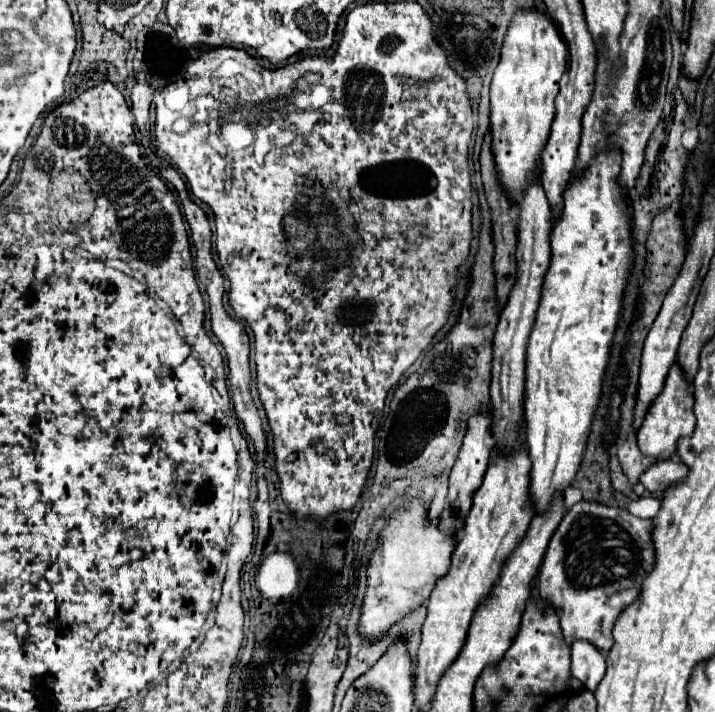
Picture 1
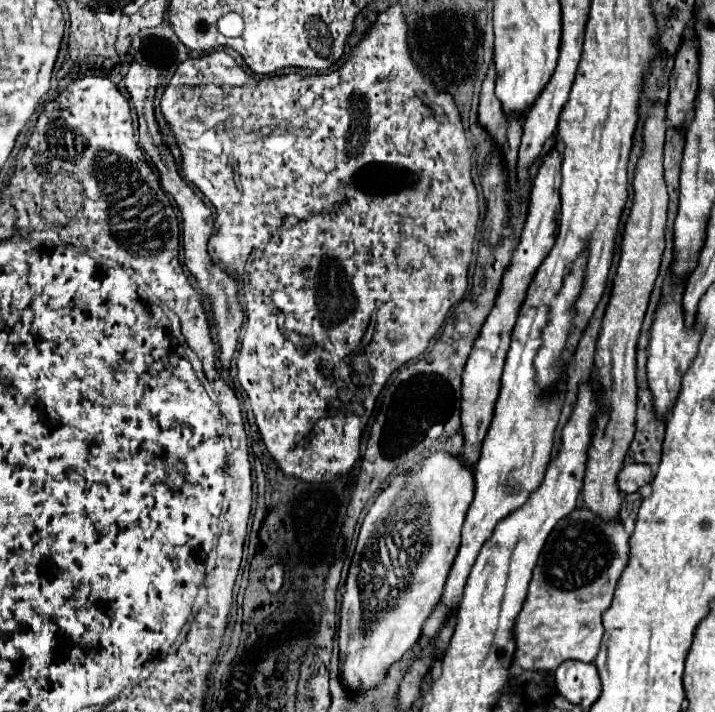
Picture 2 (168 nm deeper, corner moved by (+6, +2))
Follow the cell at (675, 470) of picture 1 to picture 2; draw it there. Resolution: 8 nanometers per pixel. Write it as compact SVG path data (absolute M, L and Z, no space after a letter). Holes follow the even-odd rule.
M624 465L618 473L618 489L622 493L636 493L644 483L650 481L650 467L648 465Z

